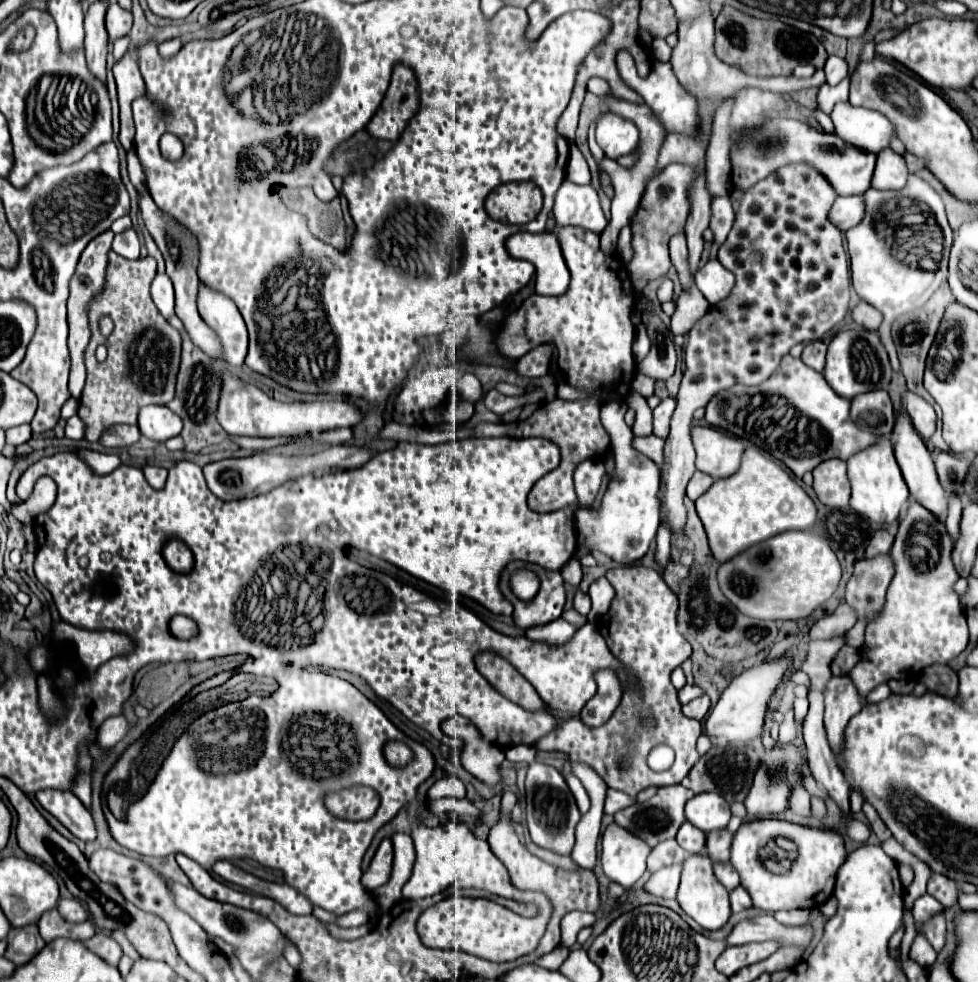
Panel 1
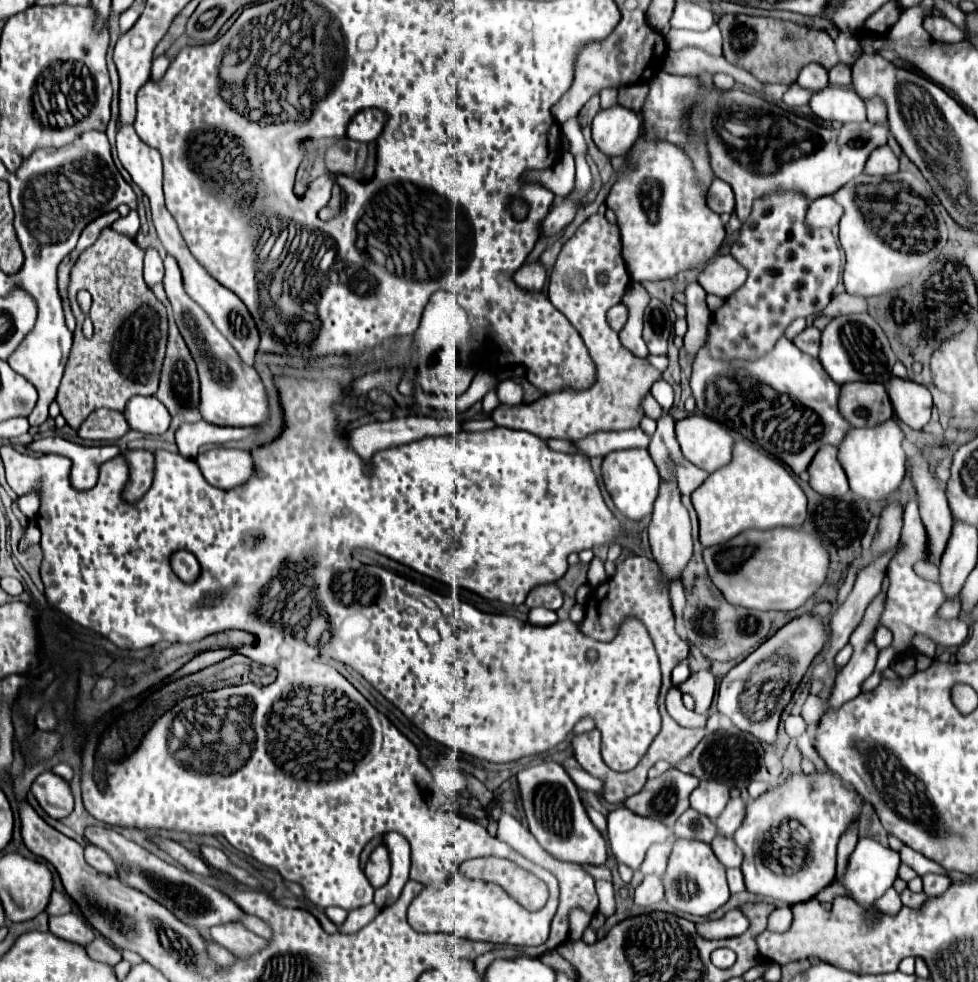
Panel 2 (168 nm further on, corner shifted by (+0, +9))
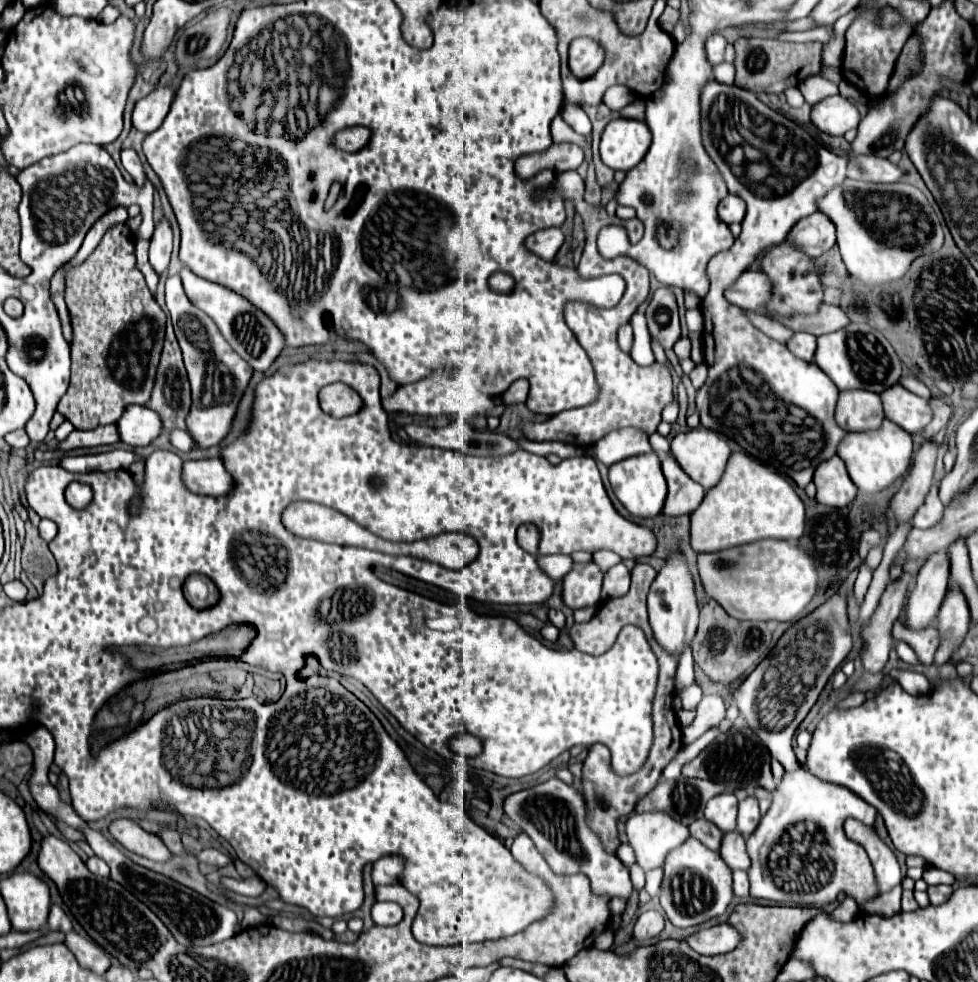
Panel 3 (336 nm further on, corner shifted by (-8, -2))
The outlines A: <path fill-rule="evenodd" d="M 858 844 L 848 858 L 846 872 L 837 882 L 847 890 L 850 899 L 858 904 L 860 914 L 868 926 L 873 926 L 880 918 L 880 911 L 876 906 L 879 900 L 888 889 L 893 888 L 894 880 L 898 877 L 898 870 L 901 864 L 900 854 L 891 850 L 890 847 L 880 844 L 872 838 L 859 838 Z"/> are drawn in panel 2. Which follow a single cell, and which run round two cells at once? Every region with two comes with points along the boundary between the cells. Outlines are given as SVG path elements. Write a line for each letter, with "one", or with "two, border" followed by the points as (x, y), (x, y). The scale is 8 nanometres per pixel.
A: one

